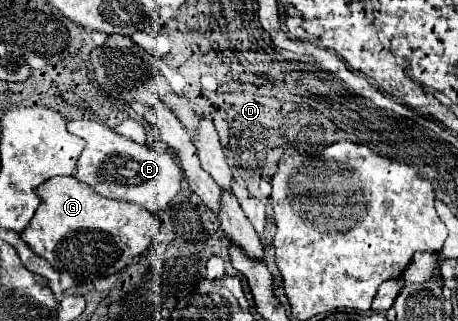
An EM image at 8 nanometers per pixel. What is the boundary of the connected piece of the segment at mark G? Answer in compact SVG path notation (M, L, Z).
M53 177L49 179L49 183L43 183L37 191L41 195L41 207L35 211L31 223L21 233L21 239L33 249L33 253L47 259L57 271L69 271L73 279L93 283L95 279L119 273L129 259L141 255L153 241L157 241L159 219L151 211L129 201L107 199L75 177Z

